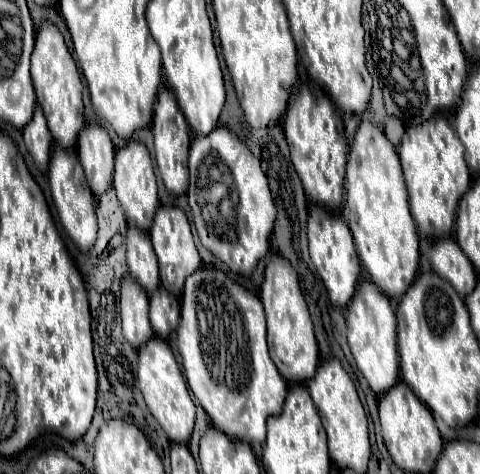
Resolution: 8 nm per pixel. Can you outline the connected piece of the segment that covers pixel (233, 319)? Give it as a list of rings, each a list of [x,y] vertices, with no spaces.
[[[201,267],[189,275],[181,297],[177,349],[193,395],[219,431],[247,443],[263,443],[267,417],[281,413],[289,391],[267,349],[263,303],[215,267]]]

